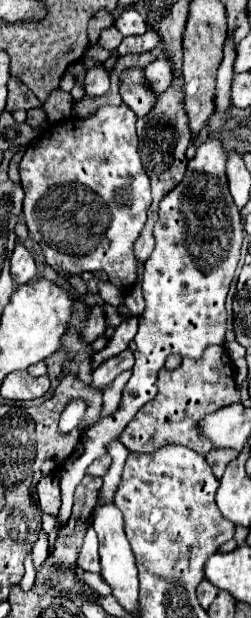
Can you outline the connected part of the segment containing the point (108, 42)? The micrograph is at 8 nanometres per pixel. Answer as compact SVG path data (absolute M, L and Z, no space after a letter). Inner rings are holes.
M110 26L110 28L102 30L98 44L104 46L106 50L114 50L114 48L118 48L120 42L122 42L122 34L116 30L116 26Z

